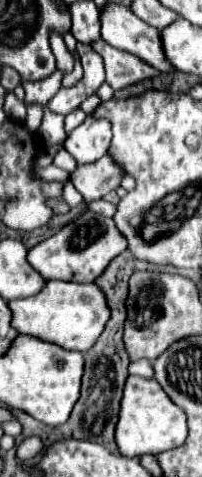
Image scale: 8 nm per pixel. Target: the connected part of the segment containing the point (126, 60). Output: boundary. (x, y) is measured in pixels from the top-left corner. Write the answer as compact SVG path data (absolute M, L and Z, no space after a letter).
M102 39L92 41L90 47L104 59L104 65L106 65L106 83L114 91L120 91L120 89L124 89L124 87L128 87L132 83L138 83L138 81L148 79L148 77L152 77L152 75L158 73L154 67L150 67L148 63L144 63L136 55L124 53L120 49L114 49L108 43L104 43Z

